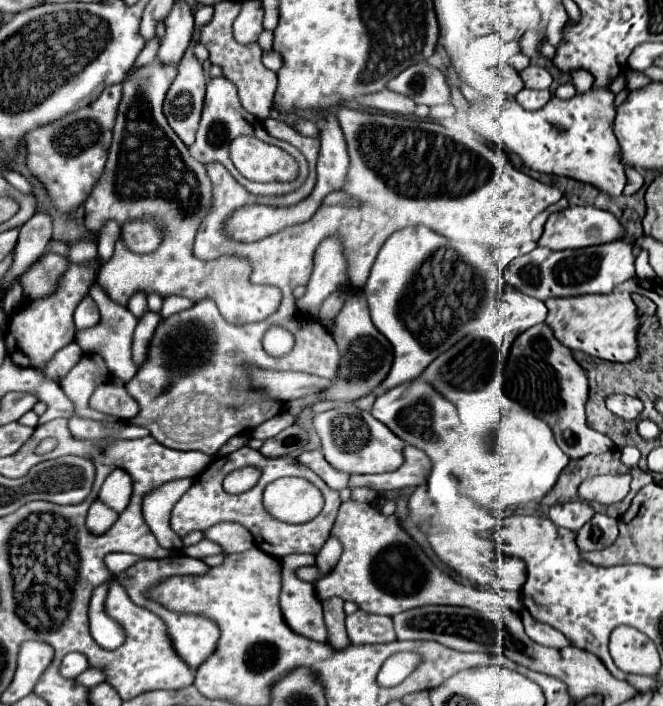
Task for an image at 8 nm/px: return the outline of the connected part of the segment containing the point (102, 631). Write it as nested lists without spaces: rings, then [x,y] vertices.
[[[99,586],[99,588],[93,590],[91,602],[89,602],[89,628],[91,628],[93,640],[101,648],[115,650],[115,648],[119,648],[123,644],[125,632],[123,632],[123,628],[119,626],[117,620],[107,616],[105,596],[107,596],[107,586]]]

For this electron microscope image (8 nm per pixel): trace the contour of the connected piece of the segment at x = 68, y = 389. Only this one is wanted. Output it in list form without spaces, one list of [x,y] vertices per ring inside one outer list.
[[[93,352],[90,354],[90,358],[85,358],[85,356],[83,356],[83,358],[75,364],[75,368],[73,367],[69,371],[67,378],[65,378],[65,380],[61,380],[61,384],[59,384],[59,386],[63,388],[63,392],[65,392],[67,397],[72,402],[75,402],[75,411],[76,407],[78,408],[79,406],[79,416],[85,416],[85,418],[95,418],[95,420],[107,420],[107,416],[105,416],[105,414],[99,414],[97,410],[93,410],[93,408],[89,406],[89,399],[93,391],[99,384],[104,382],[104,377],[107,376],[108,369],[104,360],[99,354],[95,354],[95,352]]]

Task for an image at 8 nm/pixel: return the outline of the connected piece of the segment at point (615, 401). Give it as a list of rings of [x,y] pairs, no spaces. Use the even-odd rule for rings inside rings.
[[[611,394],[607,398],[607,408],[621,416],[623,420],[635,420],[643,412],[643,402],[635,396],[623,396],[623,394]]]

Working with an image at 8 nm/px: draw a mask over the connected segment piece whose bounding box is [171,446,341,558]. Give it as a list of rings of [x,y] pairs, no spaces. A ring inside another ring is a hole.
[[[243,446],[239,450],[235,450],[233,454],[229,456],[221,456],[221,458],[215,458],[195,480],[193,480],[193,486],[179,498],[179,502],[175,504],[175,508],[171,512],[171,528],[179,534],[179,538],[187,536],[189,532],[193,530],[201,530],[205,532],[209,526],[213,524],[219,524],[219,522],[237,522],[241,526],[245,526],[253,538],[255,538],[255,546],[263,552],[267,552],[269,556],[275,556],[275,558],[283,558],[287,554],[317,554],[321,550],[321,546],[325,544],[325,540],[329,538],[331,534],[331,526],[337,518],[337,510],[341,506],[341,498],[339,498],[339,492],[335,490],[329,490],[325,486],[325,482],[321,482],[321,478],[317,474],[313,474],[309,468],[301,466],[295,458],[289,458],[289,456],[281,456],[281,458],[265,458],[261,452],[249,448],[249,446]],[[247,464],[253,464],[257,468],[261,468],[261,478],[259,482],[249,490],[249,492],[243,492],[243,494],[227,494],[221,486],[223,478],[231,472],[231,470],[237,470],[237,468],[243,468]],[[281,476],[299,476],[299,478],[307,478],[309,482],[313,482],[321,492],[323,492],[323,498],[325,498],[325,506],[323,510],[311,520],[311,522],[305,522],[305,524],[279,524],[275,518],[269,518],[269,514],[265,514],[265,508],[261,506],[261,494],[265,490],[265,486]]]

